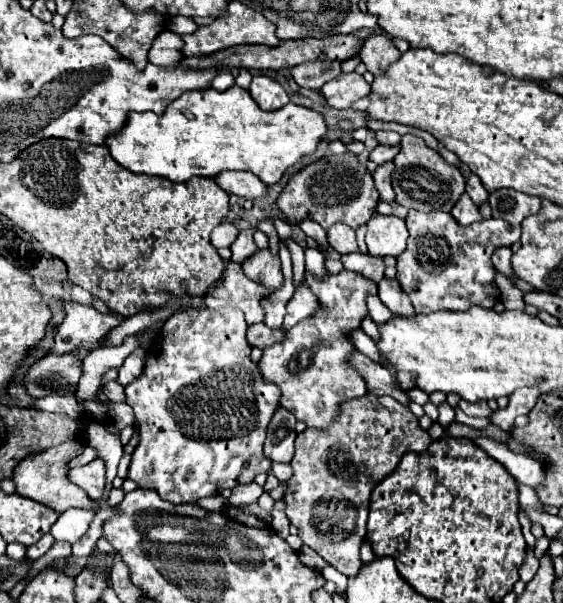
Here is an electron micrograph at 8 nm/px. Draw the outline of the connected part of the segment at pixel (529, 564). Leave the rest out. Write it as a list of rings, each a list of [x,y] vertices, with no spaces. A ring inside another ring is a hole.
[[[526,548],[526,560],[520,566],[520,570],[518,570],[520,580],[522,582],[530,582],[534,578],[534,574],[538,572],[538,566],[540,566],[540,560],[534,556],[534,550],[532,548]]]

